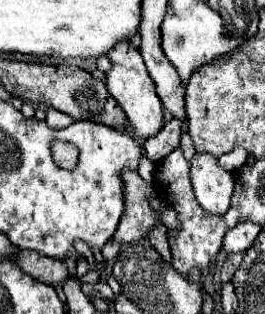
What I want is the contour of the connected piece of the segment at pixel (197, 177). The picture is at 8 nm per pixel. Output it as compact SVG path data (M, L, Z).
M203 153L191 161L191 183L199 205L211 215L225 215L233 197L233 175L217 165L217 159Z

